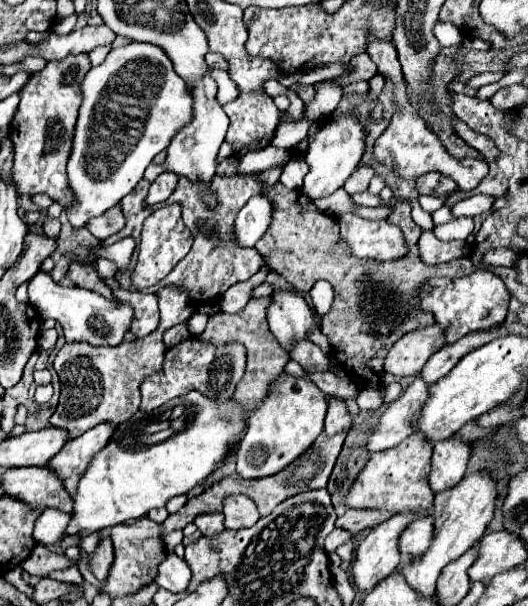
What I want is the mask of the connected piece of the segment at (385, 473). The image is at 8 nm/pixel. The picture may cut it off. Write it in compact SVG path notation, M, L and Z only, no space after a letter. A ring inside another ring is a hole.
M421 433L407 437L397 447L373 453L365 469L357 475L349 495L345 497L347 507L385 509L389 513L401 513L409 509L427 509L435 497L435 493L429 489L431 455L433 455L433 443L429 443L429 439Z

